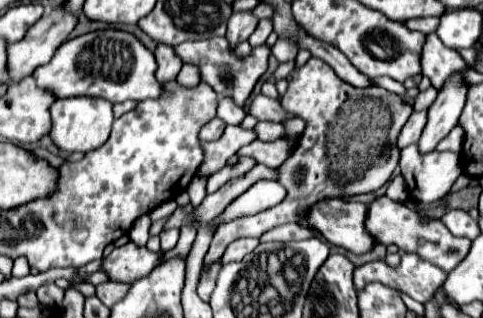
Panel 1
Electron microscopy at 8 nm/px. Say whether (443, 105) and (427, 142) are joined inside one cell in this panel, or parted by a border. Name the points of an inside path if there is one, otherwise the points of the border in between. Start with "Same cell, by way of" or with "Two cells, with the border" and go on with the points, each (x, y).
Same cell, by way of (433, 124)

